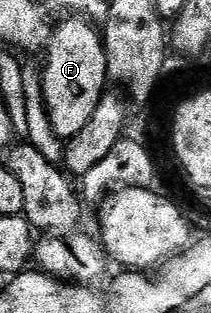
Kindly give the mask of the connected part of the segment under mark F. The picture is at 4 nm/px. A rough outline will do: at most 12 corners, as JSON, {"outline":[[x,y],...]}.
{"outline":[[67,18],[43,67],[54,134],[79,134],[106,91],[102,33]]}

